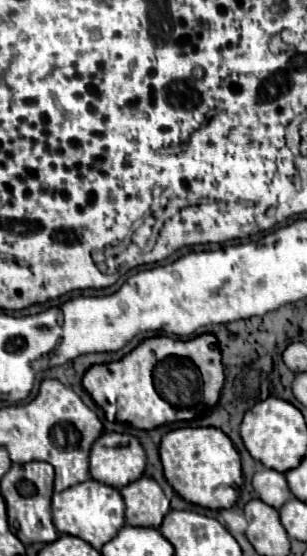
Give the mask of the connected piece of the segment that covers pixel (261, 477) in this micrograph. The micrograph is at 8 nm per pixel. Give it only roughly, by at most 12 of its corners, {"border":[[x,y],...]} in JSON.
{"border":[[275,469],[253,475],[263,503],[279,509],[291,497],[285,475]]}

